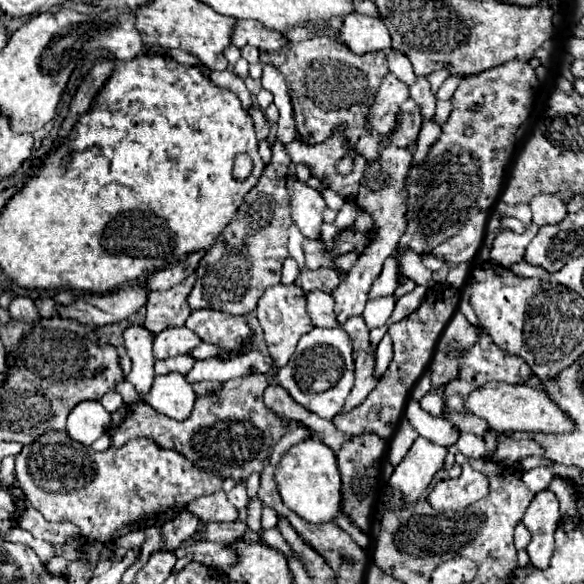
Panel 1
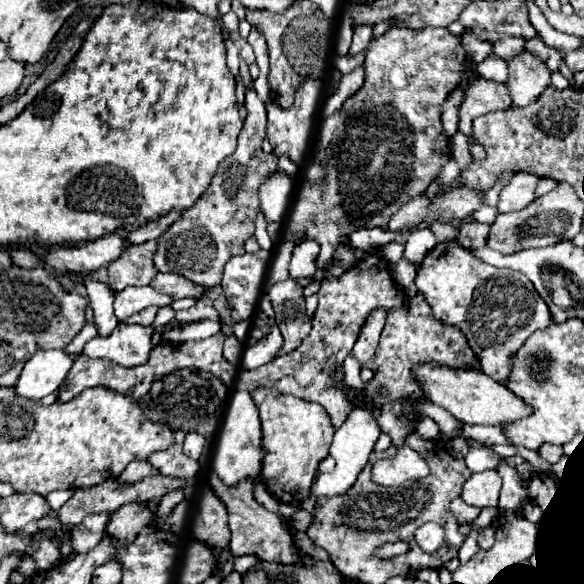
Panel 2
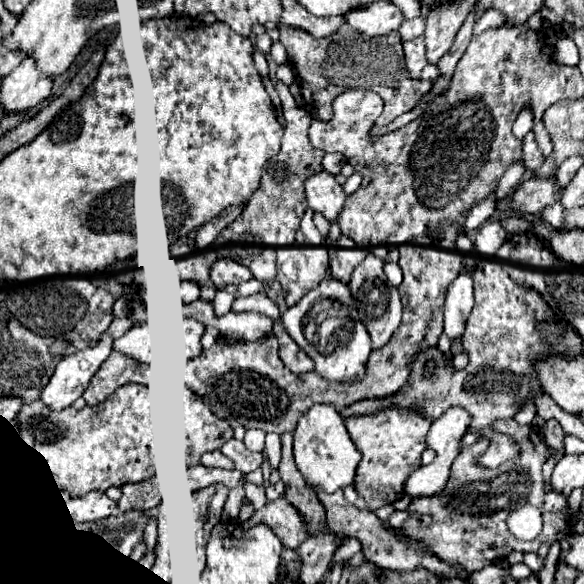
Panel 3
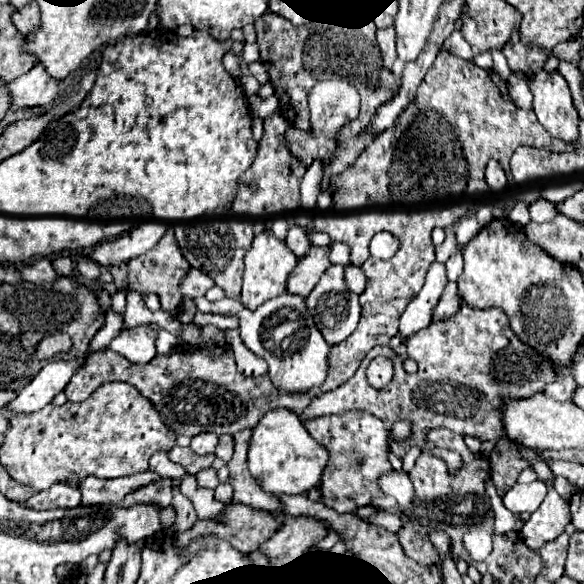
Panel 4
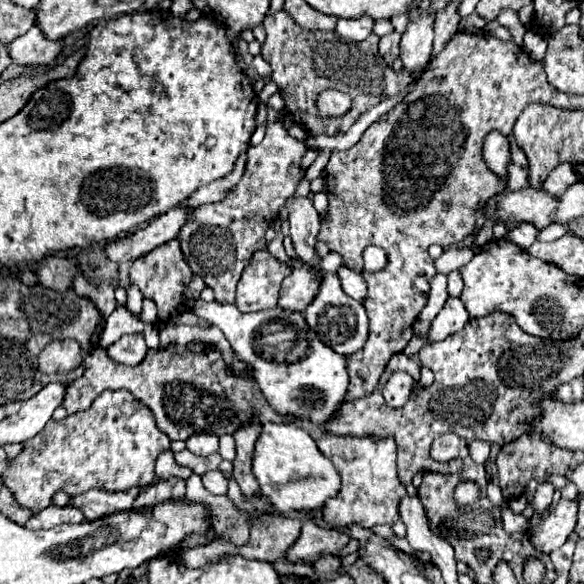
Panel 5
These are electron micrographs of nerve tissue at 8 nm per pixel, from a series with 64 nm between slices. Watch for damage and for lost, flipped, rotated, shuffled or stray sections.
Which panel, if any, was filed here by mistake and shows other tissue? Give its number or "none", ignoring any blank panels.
none

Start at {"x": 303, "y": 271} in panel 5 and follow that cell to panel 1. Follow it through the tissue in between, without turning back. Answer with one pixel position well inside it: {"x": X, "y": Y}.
{"x": 383, "y": 195}

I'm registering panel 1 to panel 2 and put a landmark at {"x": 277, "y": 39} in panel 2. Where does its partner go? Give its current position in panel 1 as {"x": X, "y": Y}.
{"x": 298, "y": 82}

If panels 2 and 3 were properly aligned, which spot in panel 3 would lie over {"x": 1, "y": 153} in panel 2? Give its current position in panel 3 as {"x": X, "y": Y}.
{"x": 25, "y": 179}

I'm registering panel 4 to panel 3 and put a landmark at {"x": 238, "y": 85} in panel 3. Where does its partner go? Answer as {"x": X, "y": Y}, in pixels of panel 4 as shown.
{"x": 211, "y": 93}

